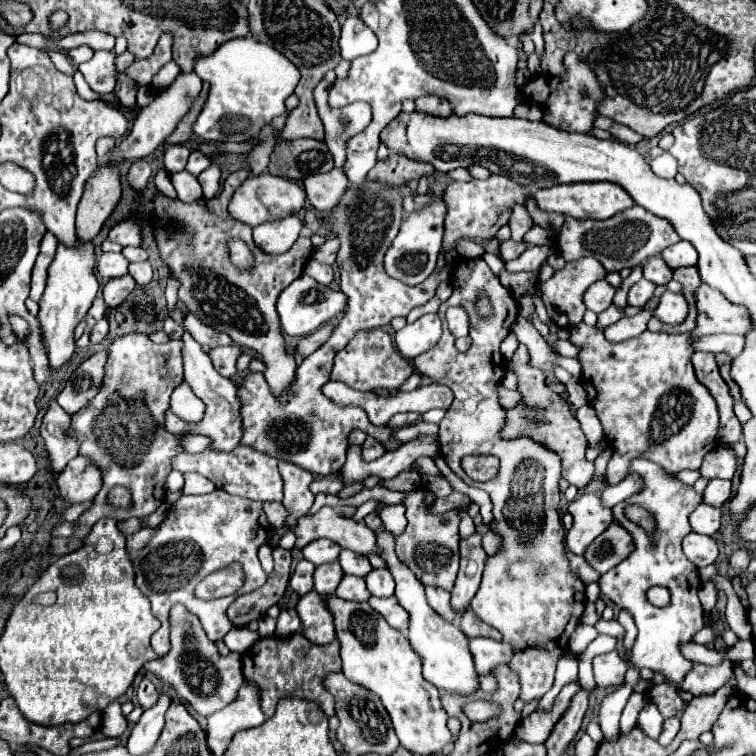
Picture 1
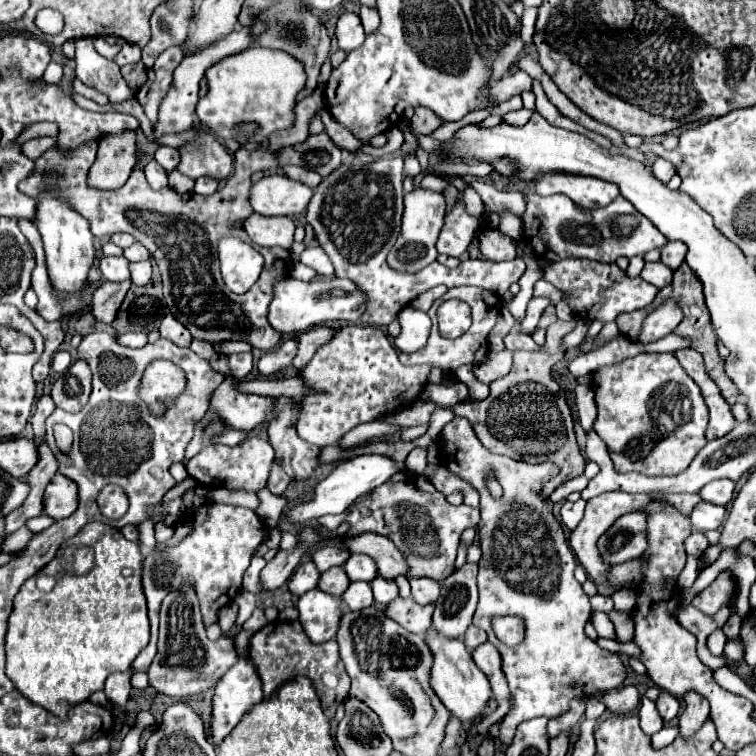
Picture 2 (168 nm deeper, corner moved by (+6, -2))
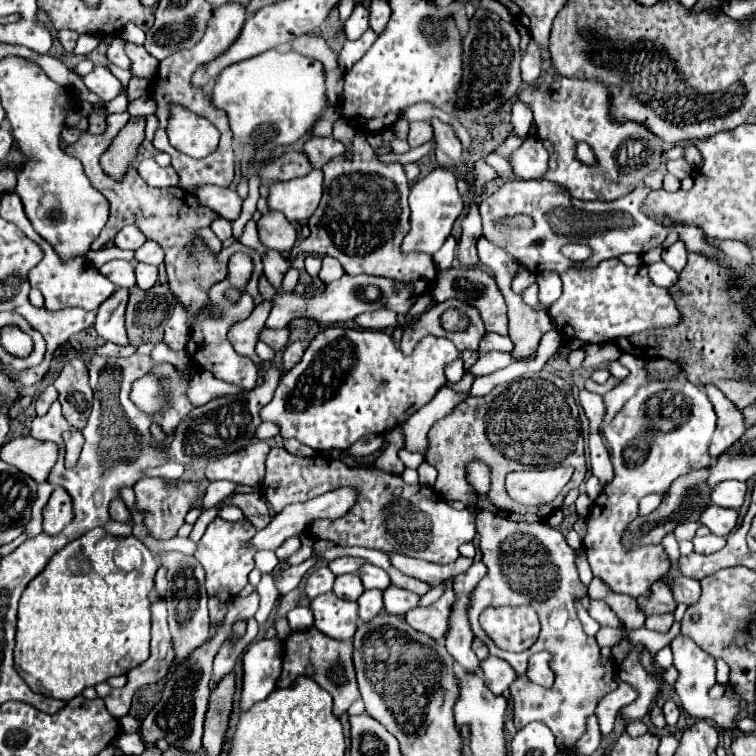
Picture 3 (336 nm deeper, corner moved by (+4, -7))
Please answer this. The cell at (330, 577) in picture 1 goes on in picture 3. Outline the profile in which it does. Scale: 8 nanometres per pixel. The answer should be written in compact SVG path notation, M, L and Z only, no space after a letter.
M351 573L351 575L339 575L335 579L335 587L333 587L333 593L341 599L349 599L349 601L357 601L363 593L363 583L359 579L357 573Z

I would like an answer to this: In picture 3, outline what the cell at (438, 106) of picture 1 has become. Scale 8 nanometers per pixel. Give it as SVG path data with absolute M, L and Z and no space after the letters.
M415 121L409 125L409 133L407 133L409 147L419 147L419 145L431 141L431 137L433 137L433 129L427 121Z

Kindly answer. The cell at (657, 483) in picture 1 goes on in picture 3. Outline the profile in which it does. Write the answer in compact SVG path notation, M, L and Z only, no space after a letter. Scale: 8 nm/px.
M679 635L677 639L671 641L671 649L675 655L673 665L679 669L679 679L675 683L675 691L679 697L681 707L691 715L691 717L701 717L705 721L715 721L723 729L733 729L735 727L735 717L739 713L739 705L735 699L711 699L709 689L715 685L715 659L705 653L701 647L697 647L689 637Z

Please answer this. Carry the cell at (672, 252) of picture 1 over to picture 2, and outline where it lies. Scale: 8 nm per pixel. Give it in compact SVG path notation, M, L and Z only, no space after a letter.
M667 242L661 250L661 262L671 270L677 270L685 262L687 246L683 242Z

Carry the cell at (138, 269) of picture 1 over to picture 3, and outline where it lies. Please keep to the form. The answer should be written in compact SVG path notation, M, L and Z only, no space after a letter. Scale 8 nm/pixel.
M137 263L135 265L135 277L137 277L137 287L151 289L157 281L157 267L147 265L147 263Z

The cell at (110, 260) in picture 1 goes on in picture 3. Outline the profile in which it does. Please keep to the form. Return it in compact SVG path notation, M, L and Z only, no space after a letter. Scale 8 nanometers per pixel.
M109 261L109 263L105 263L99 271L101 271L109 281L113 281L117 287L131 289L131 287L135 285L133 269L135 269L135 265L133 265L131 261Z

